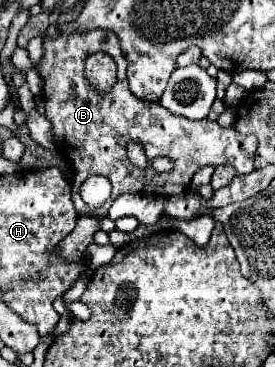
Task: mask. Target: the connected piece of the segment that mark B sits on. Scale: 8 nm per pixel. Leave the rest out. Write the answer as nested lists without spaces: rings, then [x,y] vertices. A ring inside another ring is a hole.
[[[87,30],[75,34],[57,34],[55,38],[43,36],[43,58],[35,66],[39,76],[43,78],[43,96],[47,100],[47,120],[53,124],[57,150],[63,148],[63,154],[73,162],[73,204],[79,214],[97,214],[105,216],[111,202],[123,192],[147,192],[169,198],[173,194],[181,194],[189,188],[193,174],[203,166],[219,166],[231,164],[237,168],[237,174],[249,174],[253,170],[253,154],[257,150],[257,140],[249,136],[241,136],[235,128],[221,128],[213,120],[193,122],[189,118],[173,116],[161,104],[141,102],[137,96],[129,92],[127,86],[127,66],[119,48],[119,40],[109,30]],[[105,52],[117,62],[117,82],[111,90],[99,92],[95,90],[85,76],[85,60],[89,54]],[[129,142],[139,142],[147,154],[147,166],[137,168],[125,156],[125,146]],[[165,156],[175,164],[171,172],[155,172],[151,166],[153,158]],[[91,176],[105,176],[113,190],[109,202],[101,208],[85,208],[85,202],[79,194],[81,184]]]

